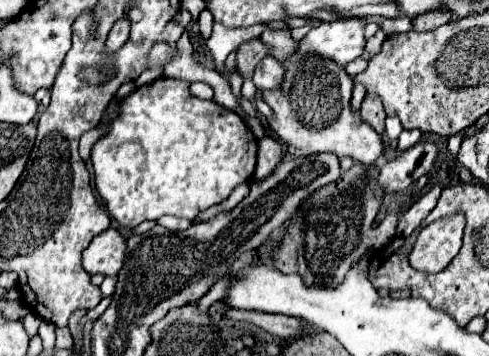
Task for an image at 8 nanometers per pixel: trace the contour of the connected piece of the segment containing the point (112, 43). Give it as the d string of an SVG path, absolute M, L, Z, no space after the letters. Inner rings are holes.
M120 18L118 22L114 22L112 30L108 32L108 38L106 38L106 42L104 42L104 52L106 52L108 56L114 54L114 52L118 52L118 50L126 44L128 36L130 36L130 20Z

